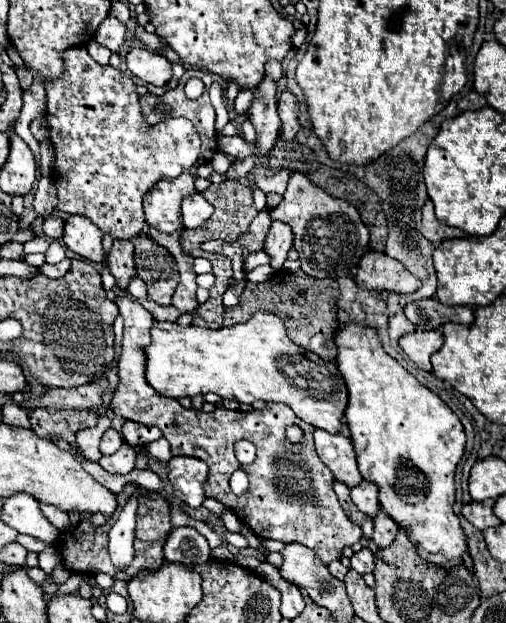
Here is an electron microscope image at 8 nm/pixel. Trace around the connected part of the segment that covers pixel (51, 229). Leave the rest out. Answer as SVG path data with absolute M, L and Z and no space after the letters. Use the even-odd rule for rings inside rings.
M48 214L42 220L42 232L50 240L60 240L64 234L64 216L62 214Z

